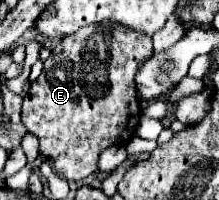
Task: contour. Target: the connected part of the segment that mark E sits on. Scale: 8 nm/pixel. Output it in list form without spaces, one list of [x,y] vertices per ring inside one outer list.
[[[92,23],[64,37],[44,61],[40,77],[30,85],[22,105],[24,127],[38,137],[40,155],[52,159],[54,171],[68,181],[82,181],[98,171],[98,157],[110,145],[126,145],[140,121],[142,107],[136,97],[134,75],[152,55],[152,37],[120,23]]]

